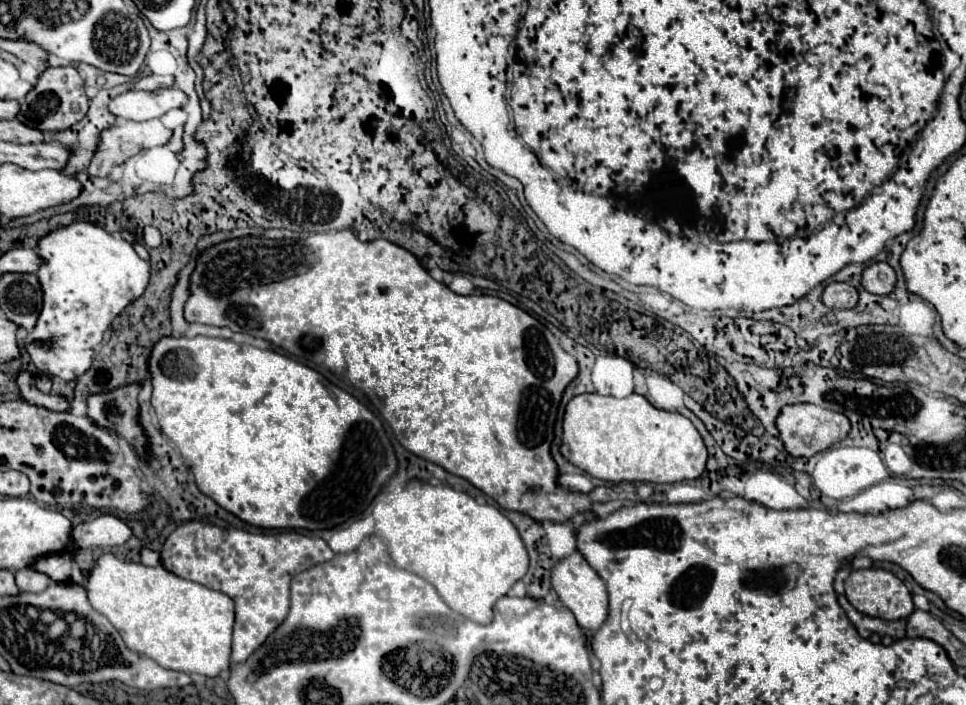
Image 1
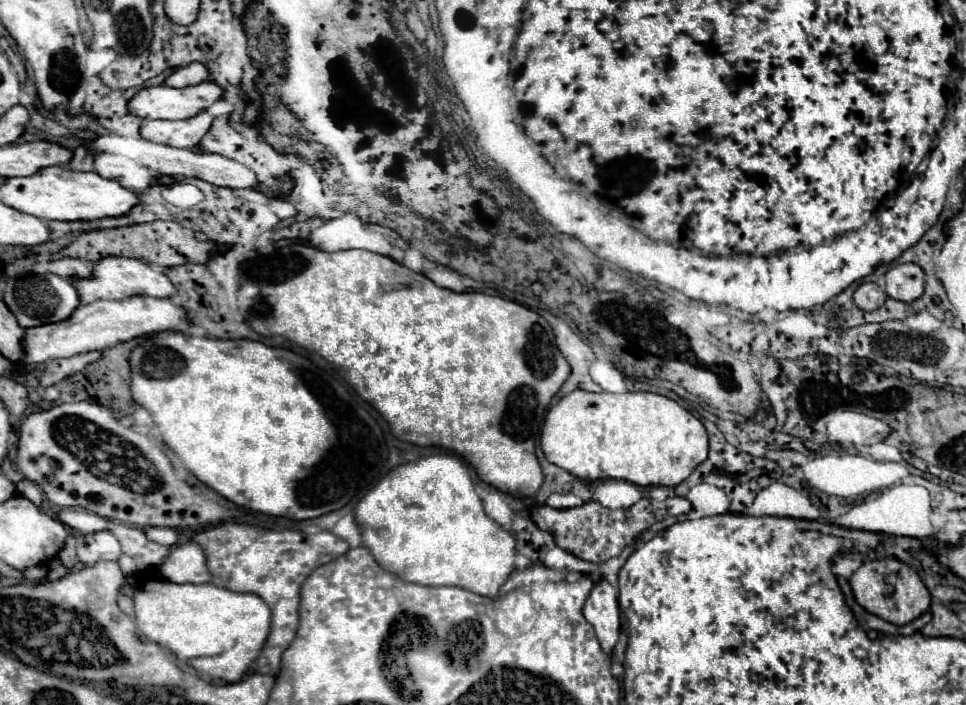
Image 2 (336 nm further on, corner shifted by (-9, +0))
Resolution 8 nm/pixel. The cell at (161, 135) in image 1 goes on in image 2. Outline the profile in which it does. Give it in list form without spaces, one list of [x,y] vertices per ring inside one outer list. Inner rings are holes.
[[[201,112],[189,120],[145,120],[141,126],[141,136],[173,148],[195,148],[211,128],[211,122],[213,116],[207,112]]]

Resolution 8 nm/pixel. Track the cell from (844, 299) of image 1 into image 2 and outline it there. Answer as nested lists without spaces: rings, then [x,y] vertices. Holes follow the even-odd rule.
[[[865,282],[855,290],[853,300],[861,310],[877,310],[881,304],[885,304],[887,294],[879,288],[879,284]]]

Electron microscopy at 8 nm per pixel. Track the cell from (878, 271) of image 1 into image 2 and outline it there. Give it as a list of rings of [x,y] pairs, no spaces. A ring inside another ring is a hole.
[[[897,264],[885,274],[885,290],[893,300],[913,302],[925,290],[925,272],[917,264]]]

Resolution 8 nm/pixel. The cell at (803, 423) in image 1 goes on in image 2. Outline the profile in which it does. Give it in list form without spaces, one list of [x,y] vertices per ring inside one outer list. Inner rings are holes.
[[[837,408],[831,412],[827,434],[831,438],[831,444],[853,448],[853,446],[883,442],[891,434],[891,428],[873,416]]]

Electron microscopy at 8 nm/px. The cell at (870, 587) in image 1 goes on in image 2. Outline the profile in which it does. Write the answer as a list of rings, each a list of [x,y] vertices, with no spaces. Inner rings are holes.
[[[897,558],[874,559],[874,560],[866,561],[865,564],[863,564],[863,566],[861,566],[861,568],[859,568],[859,570],[857,570],[857,572],[853,572],[853,576],[851,576],[851,578],[849,578],[849,584],[851,584],[851,588],[853,588],[853,594],[855,594],[855,598],[857,598],[857,602],[859,602],[859,604],[861,604],[861,606],[863,606],[863,608],[865,608],[865,610],[867,610],[867,612],[871,612],[871,614],[877,614],[877,616],[881,616],[881,618],[883,618],[883,620],[887,620],[887,622],[891,622],[891,624],[897,624],[897,626],[903,626],[903,624],[909,624],[909,622],[911,622],[911,620],[915,620],[915,618],[919,618],[919,616],[921,616],[921,614],[923,614],[923,612],[927,612],[927,608],[929,608],[929,604],[931,604],[931,594],[929,594],[929,590],[927,590],[927,586],[925,586],[925,584],[923,584],[923,580],[921,580],[921,578],[919,578],[919,574],[917,574],[917,572],[915,572],[915,570],[913,570],[913,568],[911,568],[911,566],[907,566],[907,564],[903,564],[903,562],[901,562]],[[889,578],[895,578],[895,580],[897,580],[897,582],[895,582],[895,584],[893,584],[893,586],[891,586],[891,584],[889,584]],[[889,586],[891,586],[891,588],[893,588],[893,592],[891,592],[891,594],[889,594]]]

